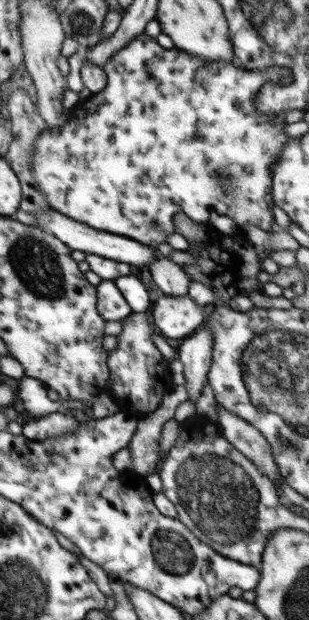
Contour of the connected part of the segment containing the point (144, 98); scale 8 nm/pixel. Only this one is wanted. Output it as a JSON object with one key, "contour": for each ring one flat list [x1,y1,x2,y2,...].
{"contour":[[146,33,139,34,124,48,117,50,102,67,107,74,108,82,104,90,92,94,87,99,80,99,71,109,72,113,64,128,44,130,38,136,38,140,34,142,34,158,32,158,34,164,31,166,31,173,42,192,46,193,49,208,92,228,125,236,152,246,152,248,157,248,161,242,166,242,169,234,176,232,173,218,174,214,178,212,184,212,194,222,205,225,212,214,229,216,236,222,239,231,242,230,242,226,253,224,269,232,268,228,275,222,274,213,272,213,275,203,272,197,271,169,278,162,282,146,286,146,290,142,290,137,284,135,285,120,278,124,275,116,268,117,268,115,256,111,253,100,265,84,272,84,274,87,284,87,289,84,293,80,292,69,285,66,269,66,267,69,248,70,238,67,232,62,205,61,203,58,194,57,193,54,185,53,175,46,171,49,164,49,154,37,148,36]]}

